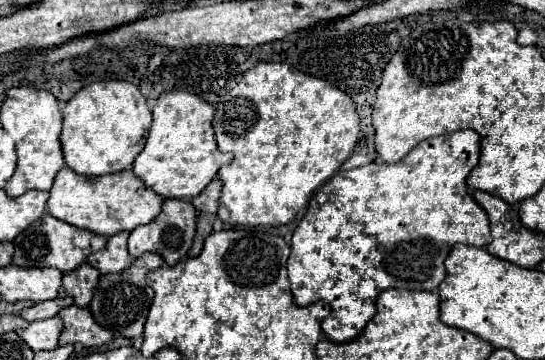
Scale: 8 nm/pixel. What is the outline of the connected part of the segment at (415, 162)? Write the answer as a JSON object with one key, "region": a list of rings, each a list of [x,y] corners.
{"region":[[[463,129],[451,135],[443,135],[443,137],[431,137],[421,141],[421,145],[417,145],[405,159],[401,159],[395,165],[387,165],[387,163],[369,163],[351,171],[339,171],[333,179],[329,179],[316,193],[315,199],[311,201],[309,213],[301,219],[299,227],[293,233],[291,239],[291,255],[287,261],[287,273],[289,273],[289,281],[291,281],[291,293],[293,293],[293,301],[297,307],[307,307],[315,301],[327,301],[331,305],[331,313],[325,317],[323,321],[323,331],[327,335],[327,339],[335,341],[335,343],[349,343],[353,341],[357,335],[361,335],[365,323],[375,315],[375,301],[377,295],[389,287],[395,289],[411,289],[411,291],[431,291],[437,289],[437,285],[445,279],[445,267],[443,261],[447,257],[447,253],[451,251],[453,245],[463,243],[463,245],[473,245],[473,247],[487,247],[491,243],[491,233],[489,233],[489,219],[487,213],[477,205],[477,201],[469,195],[467,189],[467,177],[469,173],[477,167],[479,163],[479,135],[471,129]]]}

